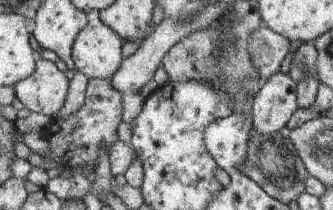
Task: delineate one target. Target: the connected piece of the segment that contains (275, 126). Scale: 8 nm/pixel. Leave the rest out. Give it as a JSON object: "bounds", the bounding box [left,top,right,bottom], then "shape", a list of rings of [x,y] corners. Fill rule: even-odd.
{"bounds":[250,73,296,135],"shape":[[[274,73],[254,94],[250,109],[253,128],[262,135],[280,132],[296,109],[295,82],[288,74]]]}

